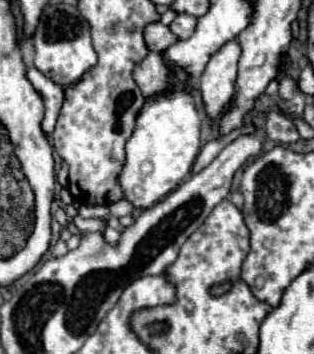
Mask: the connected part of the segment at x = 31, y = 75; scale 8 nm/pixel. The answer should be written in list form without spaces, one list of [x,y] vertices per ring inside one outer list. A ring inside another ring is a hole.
[[[30,66],[26,70],[26,78],[34,86],[34,90],[40,94],[40,98],[44,102],[44,108],[46,108],[44,120],[42,120],[42,130],[46,134],[52,134],[54,132],[54,124],[56,124],[56,118],[58,118],[60,108],[62,108],[62,102],[64,102],[64,88],[60,84],[56,84],[54,80],[50,80],[48,76],[44,76],[34,66]]]

